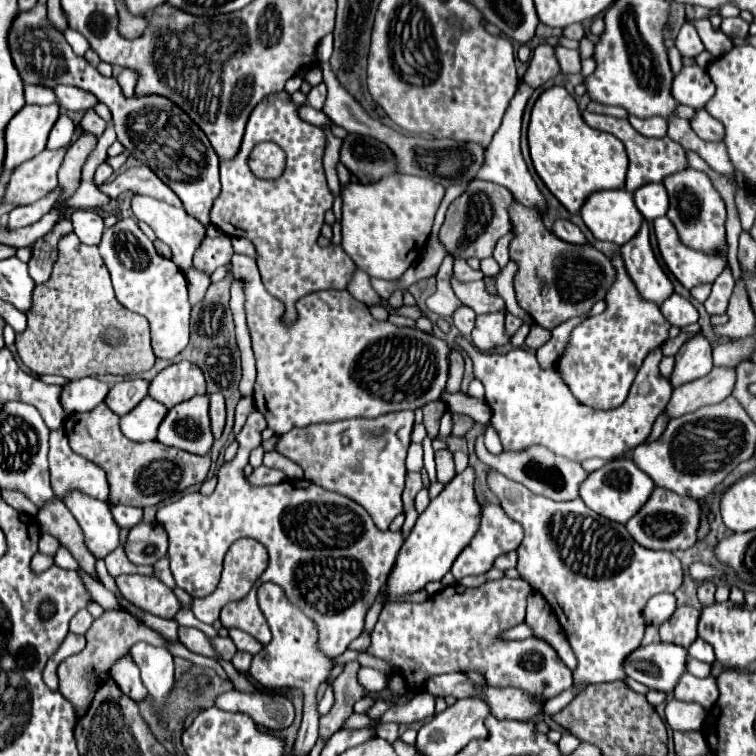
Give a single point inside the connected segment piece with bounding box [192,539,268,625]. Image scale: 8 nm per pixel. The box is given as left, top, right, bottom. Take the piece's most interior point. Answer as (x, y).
(245, 562)

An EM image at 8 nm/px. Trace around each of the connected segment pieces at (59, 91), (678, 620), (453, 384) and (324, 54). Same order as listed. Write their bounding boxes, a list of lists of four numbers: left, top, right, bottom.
[[54,85,98,111],[660,605,700,649],[446,349,464,393],[316,33,333,63]]

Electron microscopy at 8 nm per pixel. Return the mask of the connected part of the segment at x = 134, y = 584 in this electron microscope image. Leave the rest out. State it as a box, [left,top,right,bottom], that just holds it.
[116,575,180,619]

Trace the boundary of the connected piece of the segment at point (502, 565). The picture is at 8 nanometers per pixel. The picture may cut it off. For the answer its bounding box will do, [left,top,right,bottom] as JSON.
[494,551,518,571]

